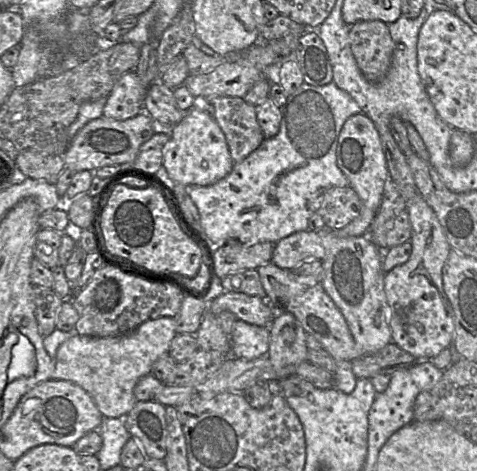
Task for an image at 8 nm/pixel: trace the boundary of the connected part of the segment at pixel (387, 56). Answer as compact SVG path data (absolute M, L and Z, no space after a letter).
M361 21L350 25L351 50L359 69L372 82L382 81L388 73L395 44L389 24L382 21Z

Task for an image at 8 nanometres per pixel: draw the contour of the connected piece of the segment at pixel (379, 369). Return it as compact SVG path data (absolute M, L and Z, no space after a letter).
M390 342L374 354L352 360L351 367L357 379L371 379L381 374L392 375L416 363L418 360L414 356Z

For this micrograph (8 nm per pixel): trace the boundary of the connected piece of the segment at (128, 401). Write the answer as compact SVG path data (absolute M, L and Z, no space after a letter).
M160 317L147 320L131 332L113 337L99 337L75 334L64 341L58 348L53 372L53 380L70 381L83 388L93 399L105 418L125 417L134 407L136 398L134 388L138 380L151 374L153 363L163 354L168 353L172 339L177 335L173 317Z

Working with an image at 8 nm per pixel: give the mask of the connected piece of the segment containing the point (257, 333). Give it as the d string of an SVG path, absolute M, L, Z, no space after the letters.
M237 319L229 338L233 357L253 360L268 353L269 327L256 326Z

